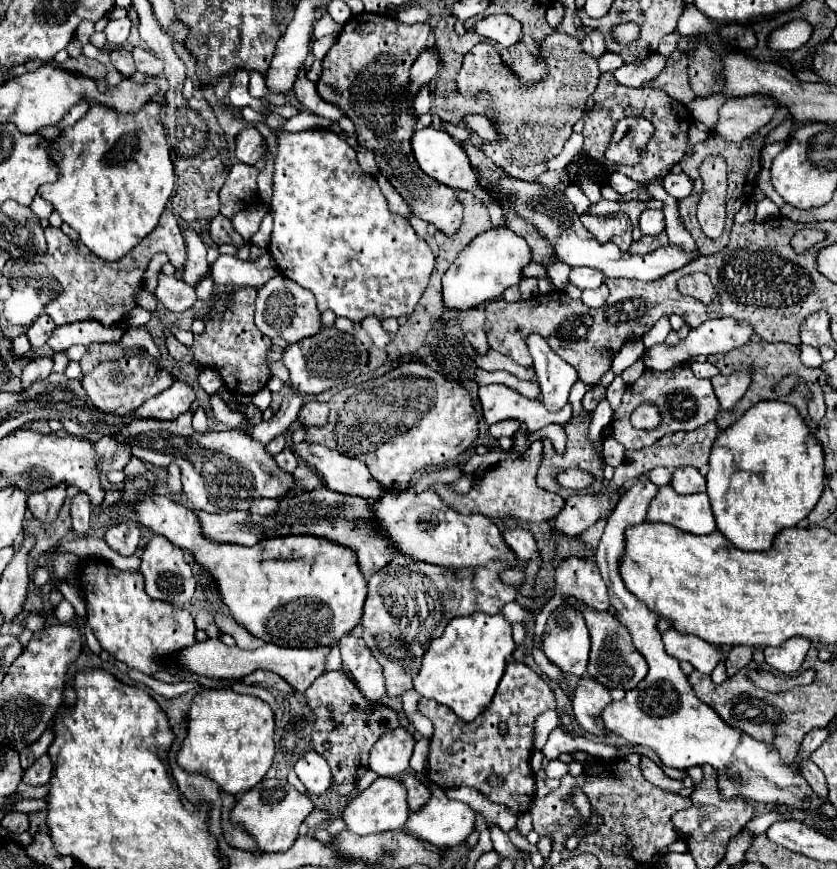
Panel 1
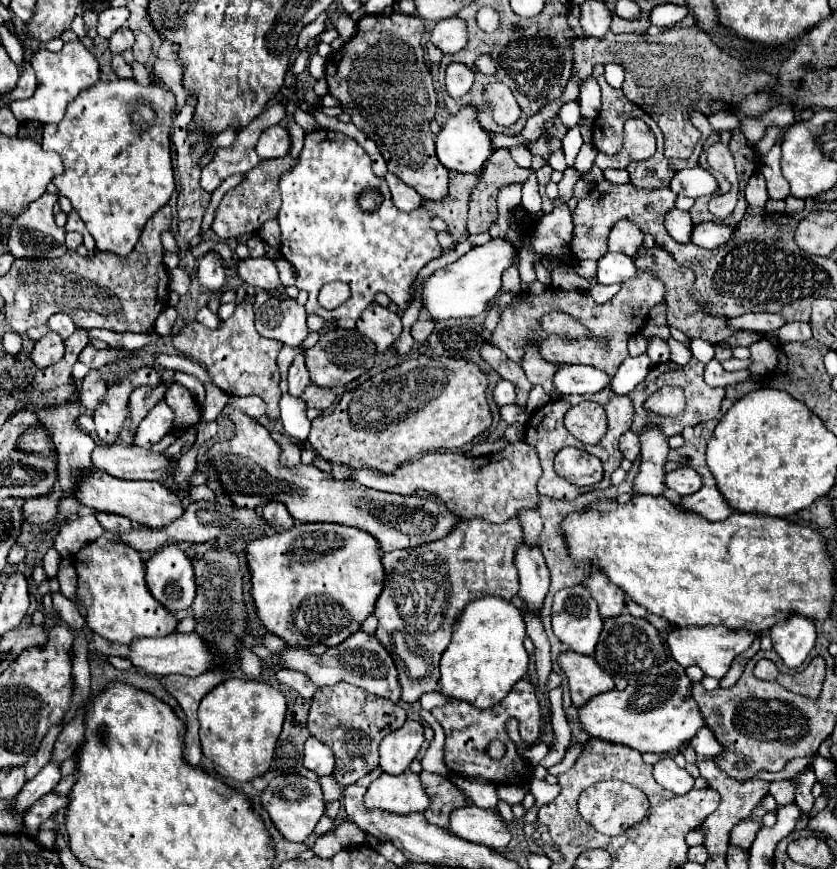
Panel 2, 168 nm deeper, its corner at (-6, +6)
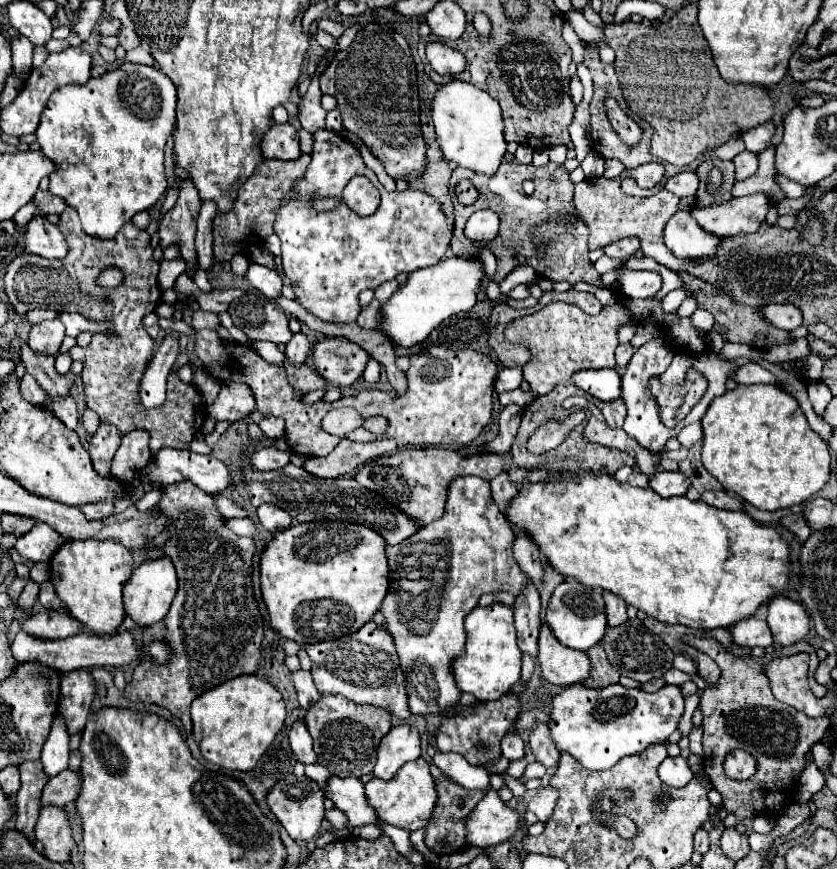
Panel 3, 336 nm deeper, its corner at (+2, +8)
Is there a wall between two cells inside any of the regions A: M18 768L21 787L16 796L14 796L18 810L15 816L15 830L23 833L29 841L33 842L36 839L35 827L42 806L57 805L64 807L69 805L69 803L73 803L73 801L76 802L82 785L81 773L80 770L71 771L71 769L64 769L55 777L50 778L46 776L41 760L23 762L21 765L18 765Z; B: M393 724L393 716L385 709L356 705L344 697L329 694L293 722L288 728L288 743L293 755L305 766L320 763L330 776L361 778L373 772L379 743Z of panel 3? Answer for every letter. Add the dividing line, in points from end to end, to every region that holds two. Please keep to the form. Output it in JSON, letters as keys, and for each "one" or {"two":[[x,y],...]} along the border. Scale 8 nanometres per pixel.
{"A":{"two":[[50,778],[41,790],[41,806]]},"B":{"two":[[302,714],[312,739],[317,762]]}}

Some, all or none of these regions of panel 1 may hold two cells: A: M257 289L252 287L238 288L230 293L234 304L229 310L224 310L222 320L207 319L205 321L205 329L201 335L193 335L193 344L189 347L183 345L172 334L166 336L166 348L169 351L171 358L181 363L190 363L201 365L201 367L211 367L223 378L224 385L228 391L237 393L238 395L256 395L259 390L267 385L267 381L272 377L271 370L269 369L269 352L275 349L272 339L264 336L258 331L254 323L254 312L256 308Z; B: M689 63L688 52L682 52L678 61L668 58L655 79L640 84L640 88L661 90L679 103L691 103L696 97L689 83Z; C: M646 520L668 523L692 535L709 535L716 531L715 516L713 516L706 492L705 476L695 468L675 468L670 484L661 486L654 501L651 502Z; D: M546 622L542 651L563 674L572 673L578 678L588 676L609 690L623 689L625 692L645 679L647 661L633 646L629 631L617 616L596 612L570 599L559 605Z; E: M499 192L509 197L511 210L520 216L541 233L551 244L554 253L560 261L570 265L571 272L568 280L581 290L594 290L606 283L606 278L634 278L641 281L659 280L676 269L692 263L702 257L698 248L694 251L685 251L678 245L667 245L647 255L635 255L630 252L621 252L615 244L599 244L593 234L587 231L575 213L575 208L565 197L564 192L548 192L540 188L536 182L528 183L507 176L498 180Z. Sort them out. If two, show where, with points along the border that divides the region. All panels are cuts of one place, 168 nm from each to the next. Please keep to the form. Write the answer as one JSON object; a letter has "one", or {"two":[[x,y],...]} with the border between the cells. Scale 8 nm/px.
{"A":"one","B":"one","C":{"two":[[670,483],[670,486],[679,494],[705,492]]},"D":{"two":[[565,603],[573,605],[580,612],[588,629],[589,654],[585,669],[586,675]]},"E":{"two":[[572,268],[582,265],[599,268],[605,278]]}}

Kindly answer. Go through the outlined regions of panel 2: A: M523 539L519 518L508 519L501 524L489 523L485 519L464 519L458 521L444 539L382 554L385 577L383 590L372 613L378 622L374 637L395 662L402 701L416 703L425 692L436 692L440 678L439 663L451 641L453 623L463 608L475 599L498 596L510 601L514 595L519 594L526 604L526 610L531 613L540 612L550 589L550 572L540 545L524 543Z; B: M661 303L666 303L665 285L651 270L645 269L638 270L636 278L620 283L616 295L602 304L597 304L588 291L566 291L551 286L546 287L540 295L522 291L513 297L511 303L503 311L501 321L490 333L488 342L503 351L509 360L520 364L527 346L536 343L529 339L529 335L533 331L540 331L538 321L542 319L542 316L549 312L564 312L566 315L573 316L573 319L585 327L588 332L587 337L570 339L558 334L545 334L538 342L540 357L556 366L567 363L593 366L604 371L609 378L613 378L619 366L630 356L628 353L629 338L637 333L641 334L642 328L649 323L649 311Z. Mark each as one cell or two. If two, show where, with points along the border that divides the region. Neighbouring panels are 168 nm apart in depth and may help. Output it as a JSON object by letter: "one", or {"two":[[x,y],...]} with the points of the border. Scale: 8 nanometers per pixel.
{"A":{"two":[[523,541],[515,549],[513,556],[513,564],[519,579],[518,593]]},"B":"one"}

